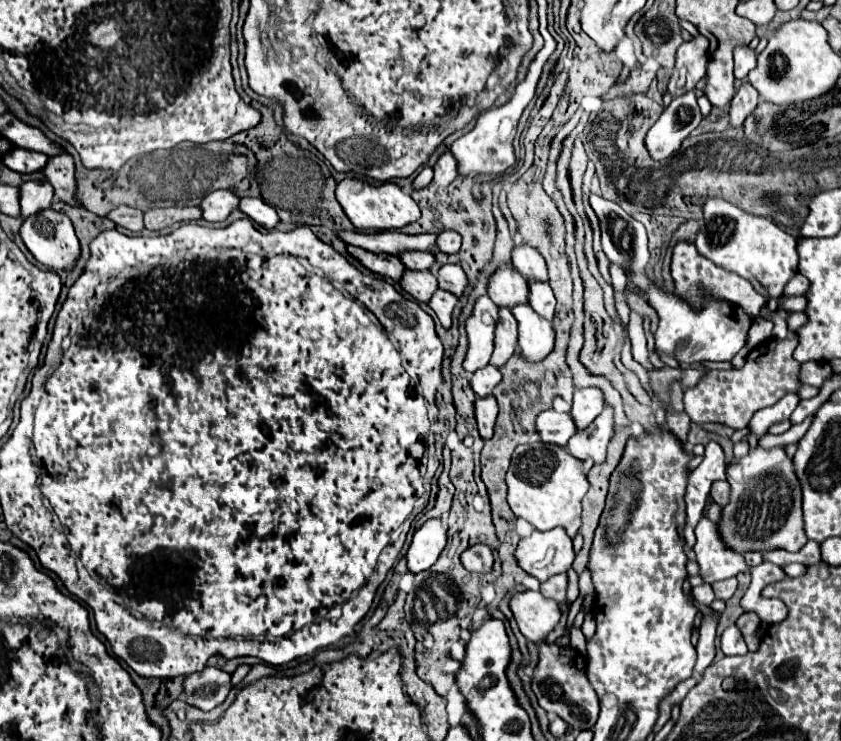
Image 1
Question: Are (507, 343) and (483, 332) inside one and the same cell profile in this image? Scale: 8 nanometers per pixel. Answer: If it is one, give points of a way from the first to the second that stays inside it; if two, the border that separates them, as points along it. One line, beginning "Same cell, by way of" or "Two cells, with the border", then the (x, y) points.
Two cells, with the border (490, 364), (490, 360), (494, 351), (496, 324), (500, 322), (500, 308)

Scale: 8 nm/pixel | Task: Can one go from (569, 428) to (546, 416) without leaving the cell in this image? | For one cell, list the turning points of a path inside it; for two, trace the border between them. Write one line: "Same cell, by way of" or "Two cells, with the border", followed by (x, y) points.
Same cell, by way of (555, 426)

